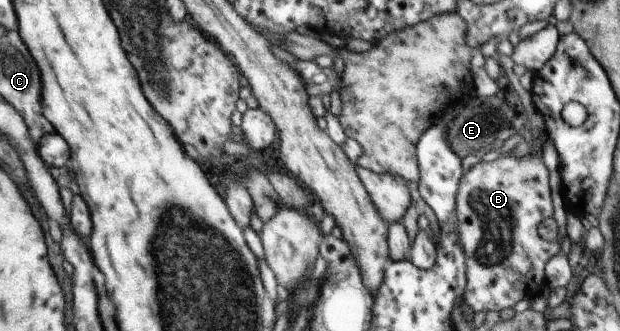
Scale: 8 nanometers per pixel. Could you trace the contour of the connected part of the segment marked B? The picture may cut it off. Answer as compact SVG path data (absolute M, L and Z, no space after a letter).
M505 155L492 162L478 161L463 173L457 185L454 204L457 244L461 247L465 264L465 286L461 298L474 313L498 313L504 308L512 308L520 300L530 299L534 290L534 280L538 292L538 288L544 282L543 267L560 250L557 241L545 242L540 236L536 238L534 230L542 218L552 216L548 170L546 166L542 166L538 158L532 158L531 155Z

